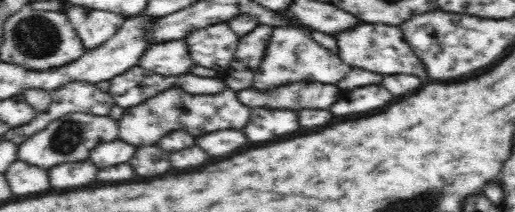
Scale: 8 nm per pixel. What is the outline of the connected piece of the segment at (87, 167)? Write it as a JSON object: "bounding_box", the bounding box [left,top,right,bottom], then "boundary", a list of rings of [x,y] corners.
{"bounding_box":[49,161,97,189],"boundary":[[[89,161],[81,163],[67,163],[49,169],[49,181],[53,189],[75,189],[89,185],[97,179],[97,167]]]}

